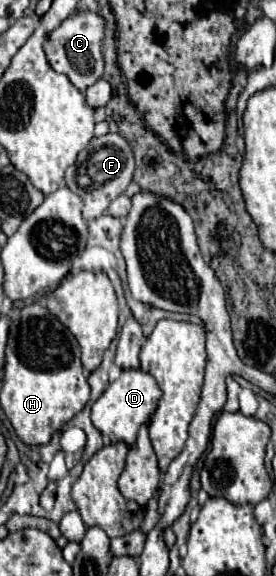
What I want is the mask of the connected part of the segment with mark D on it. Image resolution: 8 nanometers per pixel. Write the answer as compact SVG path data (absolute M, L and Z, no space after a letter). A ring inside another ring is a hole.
M141 369L123 371L121 377L115 383L111 383L105 389L105 393L95 401L91 411L91 421L109 443L125 443L131 447L137 439L139 427L151 421L151 415L155 413L155 407L159 403L159 395L161 389L151 375L143 373Z

